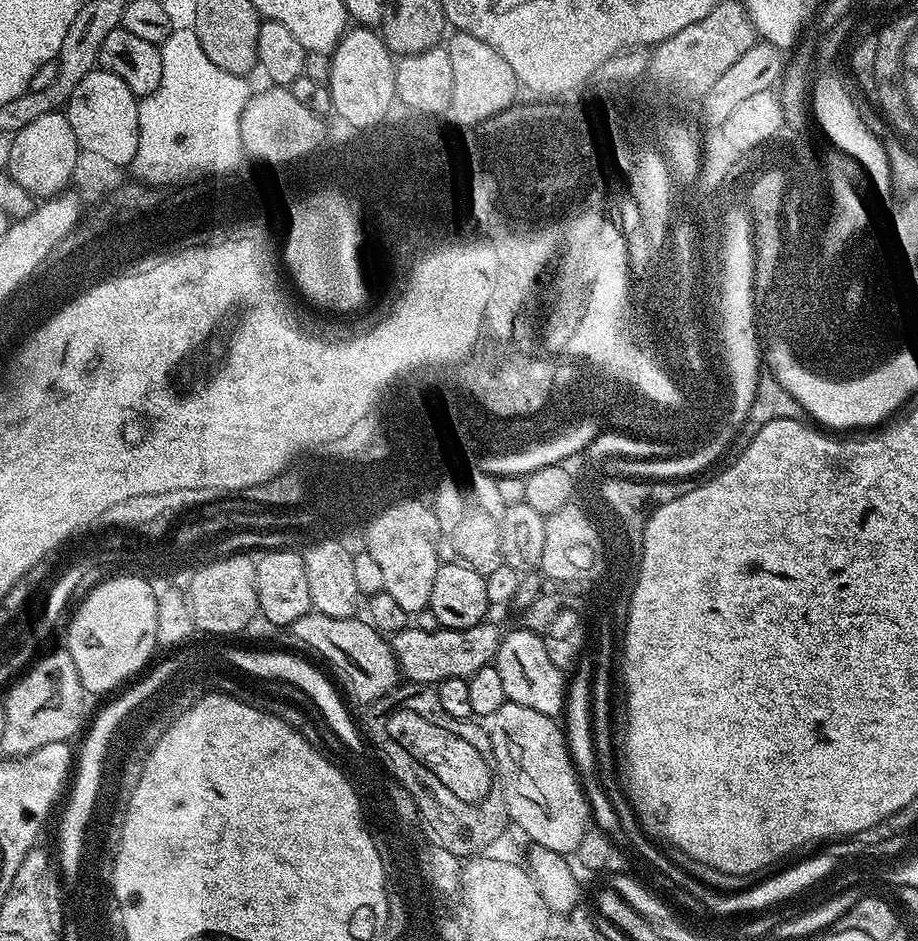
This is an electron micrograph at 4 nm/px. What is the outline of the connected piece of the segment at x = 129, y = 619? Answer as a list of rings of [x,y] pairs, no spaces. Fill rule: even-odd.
[[[130,574],[102,581],[81,602],[68,624],[66,651],[74,658],[74,666],[78,666],[78,678],[85,693],[112,694],[116,679],[131,681],[151,658],[152,651],[157,651],[158,611],[153,609],[152,596],[153,591],[148,592],[148,588],[140,584],[140,574]]]

